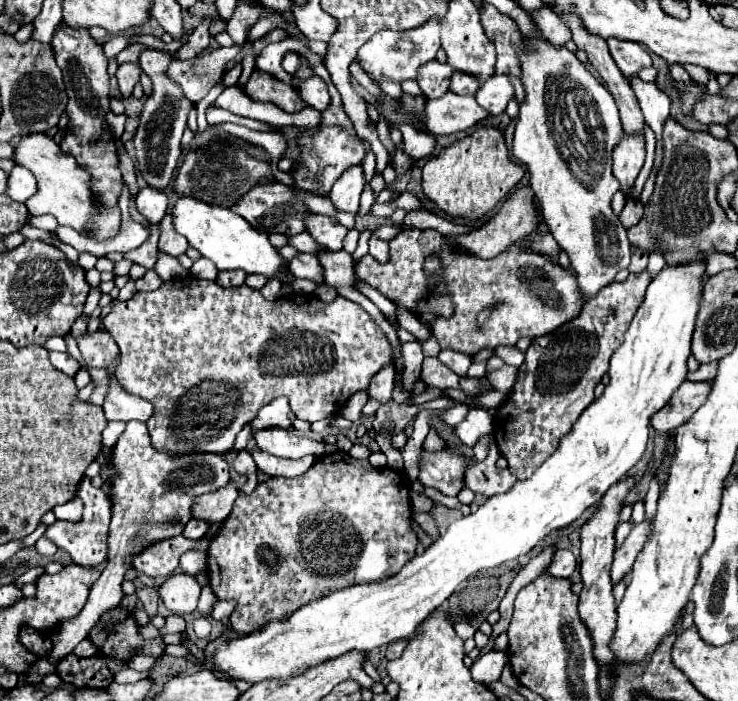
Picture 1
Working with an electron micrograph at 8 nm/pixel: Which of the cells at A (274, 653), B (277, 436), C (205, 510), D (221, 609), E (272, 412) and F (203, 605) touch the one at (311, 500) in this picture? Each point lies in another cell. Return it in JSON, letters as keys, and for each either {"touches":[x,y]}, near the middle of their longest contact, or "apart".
{"A":{"touches":[324,596]},"B":{"touches":[327,453]},"C":{"touches":[232,507]},"D":{"touches":[231,600]},"E":"apart","F":{"touches":[213,592]}}

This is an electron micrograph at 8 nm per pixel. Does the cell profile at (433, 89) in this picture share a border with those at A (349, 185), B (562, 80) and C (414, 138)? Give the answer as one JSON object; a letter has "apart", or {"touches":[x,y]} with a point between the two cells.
{"A":"apart","B":"apart","C":"apart"}

